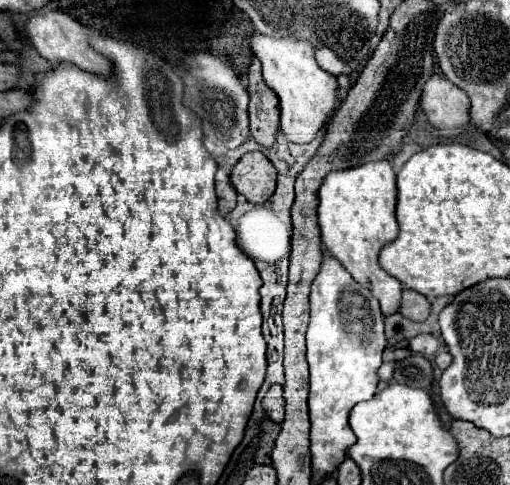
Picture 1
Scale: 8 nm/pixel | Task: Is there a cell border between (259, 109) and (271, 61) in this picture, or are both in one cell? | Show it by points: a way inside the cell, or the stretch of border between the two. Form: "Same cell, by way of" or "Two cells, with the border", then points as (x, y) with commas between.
Two cells, with the border (255, 58), (260, 60), (265, 84), (276, 93), (279, 99), (280, 135)

